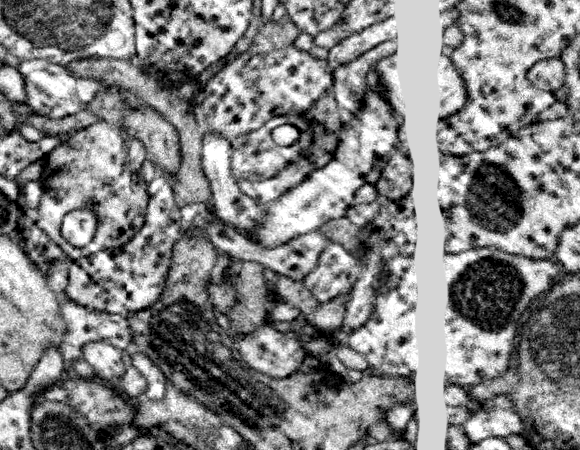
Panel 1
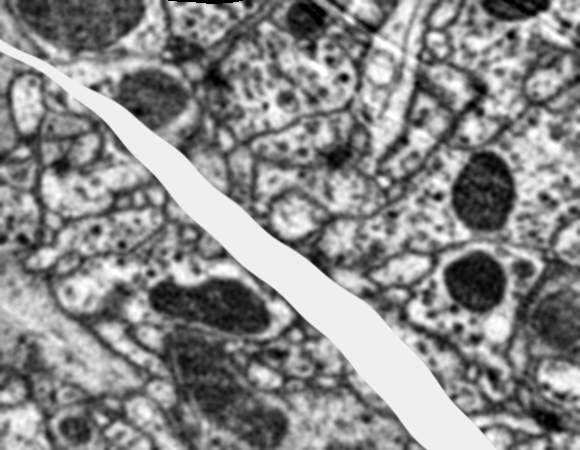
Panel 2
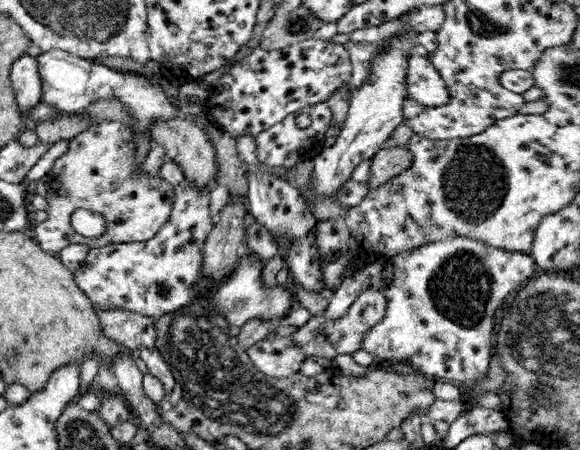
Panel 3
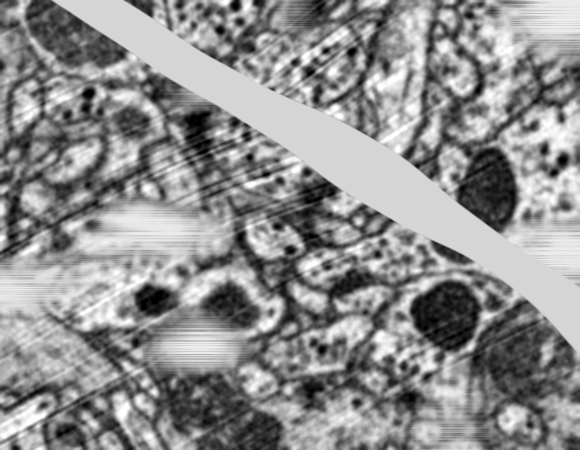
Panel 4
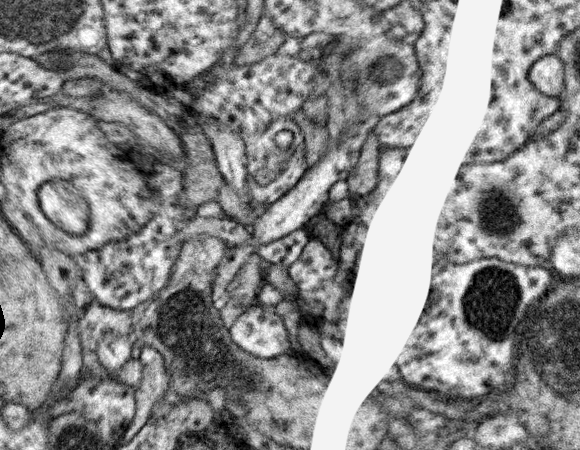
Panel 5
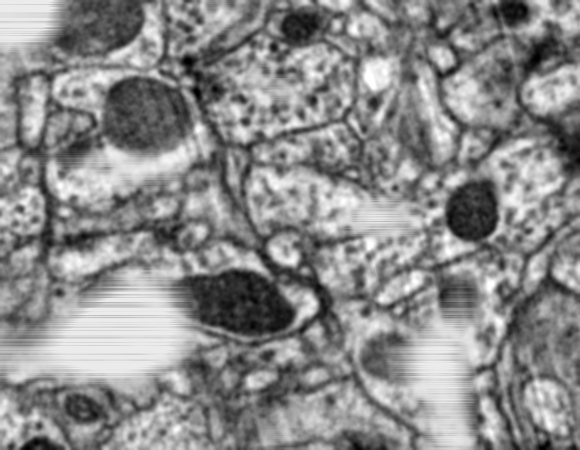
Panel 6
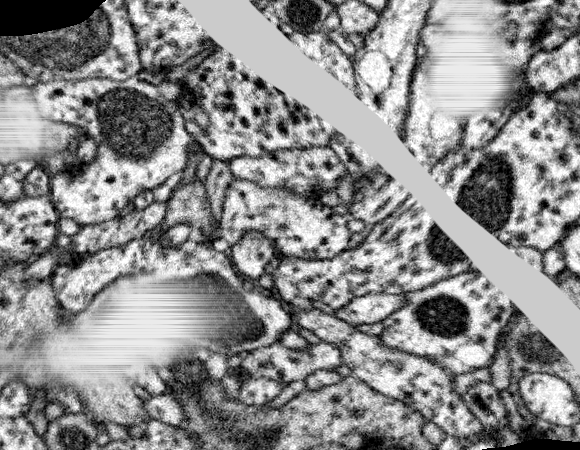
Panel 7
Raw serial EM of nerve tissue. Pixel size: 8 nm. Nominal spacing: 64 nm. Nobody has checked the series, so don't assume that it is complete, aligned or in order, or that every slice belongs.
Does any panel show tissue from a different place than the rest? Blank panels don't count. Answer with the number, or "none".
none

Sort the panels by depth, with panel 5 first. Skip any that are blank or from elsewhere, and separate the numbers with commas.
5, 1, 3, 4, 2, 7, 6

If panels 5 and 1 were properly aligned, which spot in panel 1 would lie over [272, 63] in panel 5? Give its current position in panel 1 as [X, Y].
[283, 57]

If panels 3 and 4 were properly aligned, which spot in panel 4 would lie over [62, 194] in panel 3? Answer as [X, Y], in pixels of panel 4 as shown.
[42, 207]

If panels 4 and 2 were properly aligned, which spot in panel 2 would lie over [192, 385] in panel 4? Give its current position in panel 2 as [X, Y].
[205, 370]

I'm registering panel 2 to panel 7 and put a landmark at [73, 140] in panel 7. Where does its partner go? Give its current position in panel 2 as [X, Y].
[71, 132]

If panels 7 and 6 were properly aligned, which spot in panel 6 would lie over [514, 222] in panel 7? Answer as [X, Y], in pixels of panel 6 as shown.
[500, 230]

